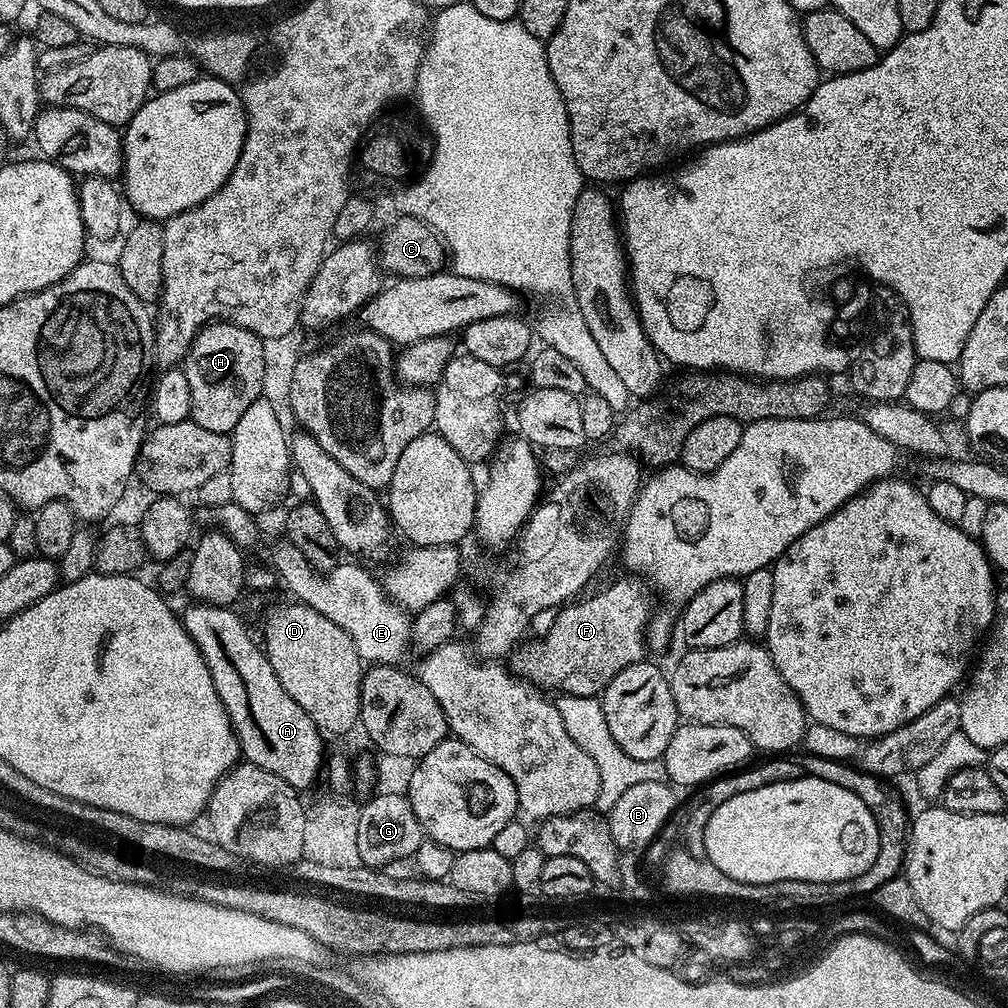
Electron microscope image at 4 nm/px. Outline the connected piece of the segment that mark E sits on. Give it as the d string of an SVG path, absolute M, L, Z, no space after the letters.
M286 538L272 548L271 567L279 576L282 588L289 592L293 601L309 604L318 614L322 614L340 626L350 636L360 659L373 664L399 665L404 651L409 651L412 638L412 616L401 608L387 592L379 579L376 580L364 568L356 564L341 562L329 572L319 572L302 555L302 550Z

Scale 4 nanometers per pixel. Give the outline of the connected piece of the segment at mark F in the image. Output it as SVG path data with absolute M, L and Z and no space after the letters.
M628 579L632 580L618 580L609 588L602 589L597 596L590 597L589 600L580 598L563 605L551 617L553 618L552 625L541 640L530 641L529 639L511 653L510 660L513 660L513 664L510 664L511 671L520 679L527 680L528 683L541 690L553 688L553 693L565 696L599 697L606 685L619 672L626 670L626 666L641 663L645 659L648 622L654 615L652 600L648 597L650 588L643 579Z

